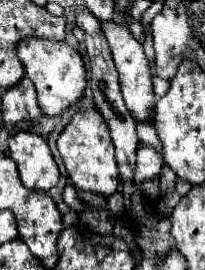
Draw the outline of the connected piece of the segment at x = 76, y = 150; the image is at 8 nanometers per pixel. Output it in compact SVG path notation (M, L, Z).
M96 109L78 111L60 133L58 151L70 179L78 189L96 191L96 193L102 193L104 197L112 195L118 189L120 175L116 167L116 157L112 151L112 137L108 135L108 125L104 123L104 117L100 115L100 111Z

